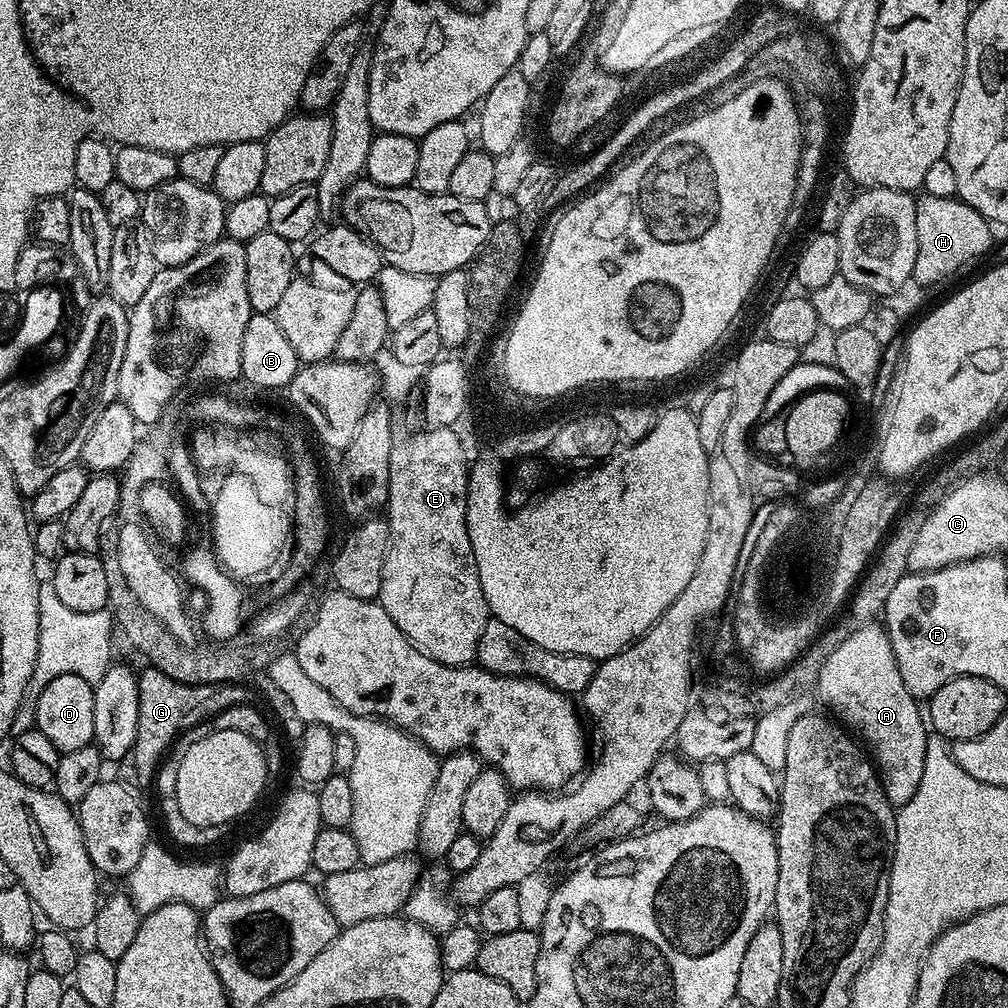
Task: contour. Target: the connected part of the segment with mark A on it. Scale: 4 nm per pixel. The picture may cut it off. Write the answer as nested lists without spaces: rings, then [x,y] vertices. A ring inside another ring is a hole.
[[[876,622],[861,624],[851,631],[830,658],[826,658],[826,666],[822,666],[818,674],[815,691],[820,692],[825,706],[829,708],[827,711],[870,749],[888,801],[894,806],[903,806],[914,798],[918,782],[922,782],[930,728],[921,705],[920,708],[916,705],[919,704],[917,697],[906,690],[902,674],[898,674],[898,662],[887,631]]]

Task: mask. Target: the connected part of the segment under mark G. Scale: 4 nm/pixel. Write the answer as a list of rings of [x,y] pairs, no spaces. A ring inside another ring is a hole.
[[[151,666],[139,669],[138,682],[138,734],[130,753],[136,770],[136,778],[142,784],[151,785],[156,778],[156,770],[167,757],[169,748],[186,730],[199,728],[213,716],[230,710],[230,706],[252,704],[252,692],[243,688],[240,682],[226,684],[187,684],[178,682],[162,670]]]

